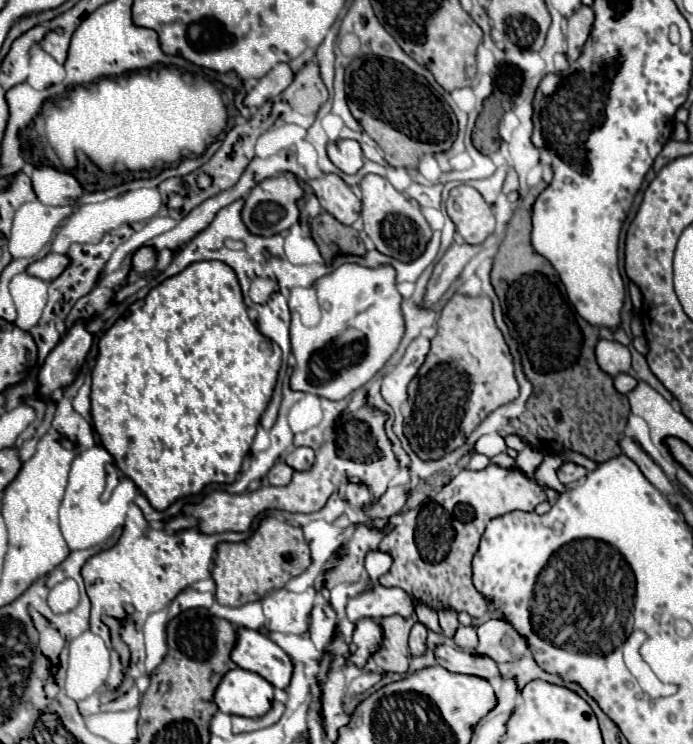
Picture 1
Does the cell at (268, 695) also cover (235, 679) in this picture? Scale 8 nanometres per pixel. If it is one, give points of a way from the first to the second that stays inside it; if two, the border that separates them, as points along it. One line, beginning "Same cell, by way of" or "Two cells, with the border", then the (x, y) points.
Same cell, by way of (254, 680)

